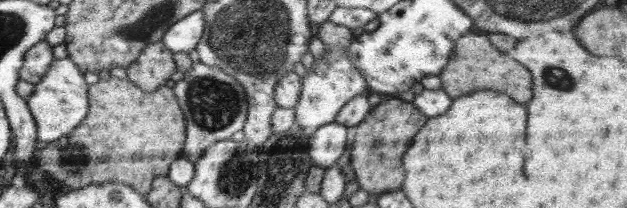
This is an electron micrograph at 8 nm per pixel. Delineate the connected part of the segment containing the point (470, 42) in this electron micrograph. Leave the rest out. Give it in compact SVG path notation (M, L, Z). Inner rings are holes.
M469 31L455 44L453 54L443 72L438 75L441 87L451 100L465 95L490 89L513 97L517 103L527 103L533 97L532 74L519 61L513 61L510 53L499 51L486 36L486 33Z

